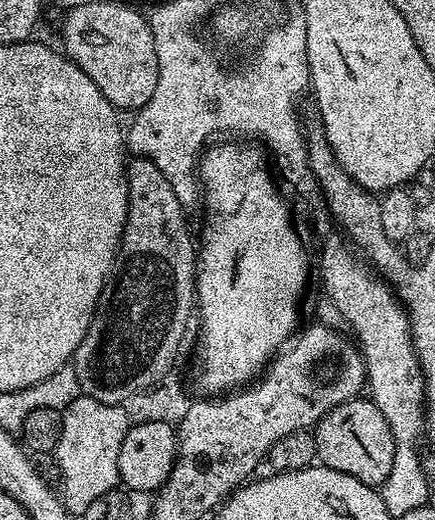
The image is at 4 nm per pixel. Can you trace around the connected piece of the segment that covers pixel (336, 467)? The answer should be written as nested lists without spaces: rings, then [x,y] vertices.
[[[355,399],[340,403],[340,407],[332,407],[332,411],[318,420],[312,432],[318,461],[332,471],[352,475],[352,479],[360,479],[360,483],[375,487],[380,487],[384,479],[388,479],[396,455],[396,443],[388,422],[374,401]]]

